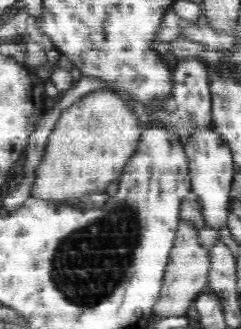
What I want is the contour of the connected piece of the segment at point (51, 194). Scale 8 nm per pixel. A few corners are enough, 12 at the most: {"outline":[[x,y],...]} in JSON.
{"outline":[[108,88],[61,112],[32,197],[106,190],[141,143]]}

